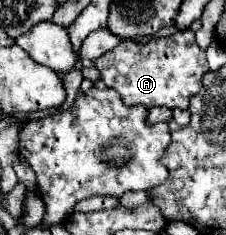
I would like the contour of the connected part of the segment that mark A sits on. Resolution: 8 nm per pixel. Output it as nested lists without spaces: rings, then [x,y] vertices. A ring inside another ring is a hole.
[[[186,29],[170,37],[152,39],[146,45],[138,45],[124,39],[116,49],[94,59],[94,67],[100,69],[102,81],[122,95],[124,105],[144,105],[144,107],[188,107],[188,99],[196,95],[202,87],[202,75],[208,71],[206,53],[198,47],[194,31]]]

